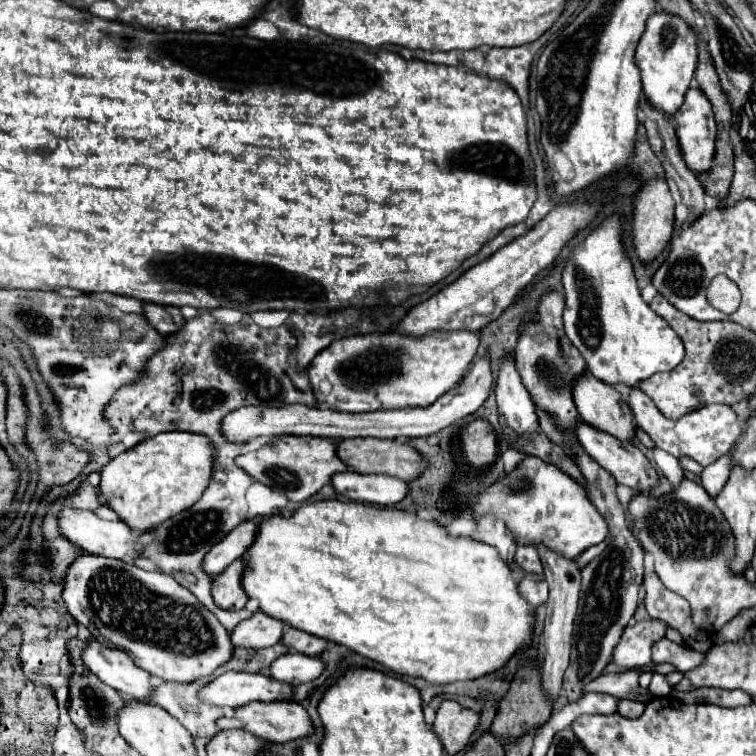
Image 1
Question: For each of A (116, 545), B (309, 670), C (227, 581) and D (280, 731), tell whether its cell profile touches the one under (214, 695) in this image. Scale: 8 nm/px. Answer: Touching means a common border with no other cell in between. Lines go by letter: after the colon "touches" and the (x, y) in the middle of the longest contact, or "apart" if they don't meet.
A: apart
B: touches (278, 679)
C: apart
D: touches (260, 701)

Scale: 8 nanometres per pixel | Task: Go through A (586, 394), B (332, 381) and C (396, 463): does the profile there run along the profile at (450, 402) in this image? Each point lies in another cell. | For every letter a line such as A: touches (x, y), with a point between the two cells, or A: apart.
A: apart
B: touches (412, 406)
C: touches (374, 437)

